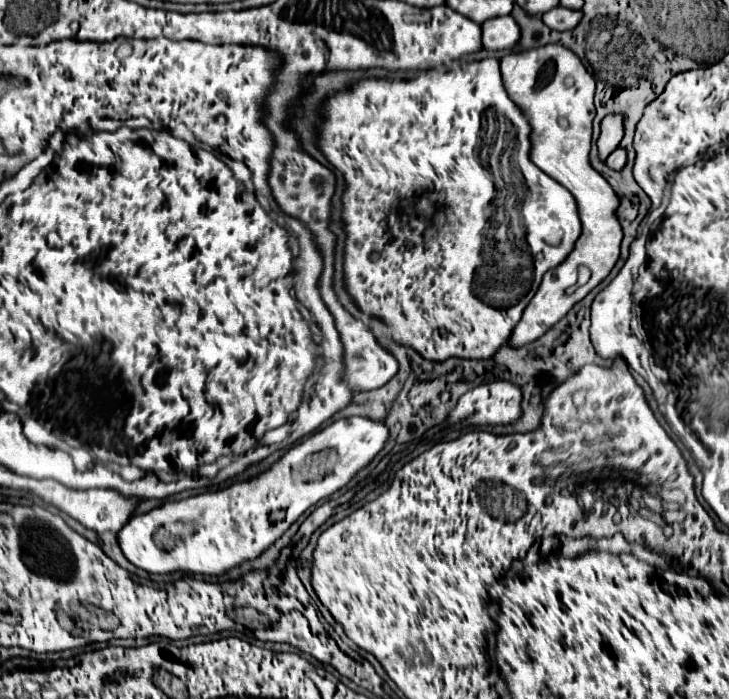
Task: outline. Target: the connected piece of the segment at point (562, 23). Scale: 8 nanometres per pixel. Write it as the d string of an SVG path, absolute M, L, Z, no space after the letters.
M553 7L549 13L543 13L541 19L549 29L569 31L569 29L573 29L573 25L577 25L577 21L581 21L581 11L571 11L565 7Z

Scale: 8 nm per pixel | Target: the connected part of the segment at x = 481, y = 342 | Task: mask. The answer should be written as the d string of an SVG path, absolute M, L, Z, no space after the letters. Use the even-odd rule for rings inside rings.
M487 57L481 61L473 61L467 67L461 67L455 71L447 71L447 73L439 73L439 75L419 75L419 77L409 79L409 81L389 79L389 77L381 77L381 79L371 77L371 79L355 81L349 87L339 89L339 91L331 93L329 97L325 97L319 109L321 109L323 123L319 125L319 131L317 131L319 133L317 147L325 155L327 163L345 177L345 191L341 195L341 201L343 201L343 215L341 217L343 217L343 229L345 229L345 249L343 249L345 251L345 263L343 263L345 279L343 281L345 281L345 289L351 295L351 299L355 301L355 305L363 313L373 315L377 319L383 319L391 337L399 345L415 349L427 361L437 363L437 361L447 361L451 357L477 359L477 361L493 359L495 353L499 351L499 347L509 343L511 331L519 323L523 309L527 307L527 303L535 295L543 275L549 269L553 269L565 261L565 257L569 255L569 251L575 245L575 239L581 235L581 223L579 223L577 205L575 205L573 195L569 195L569 191L565 187L561 187L549 175L545 175L529 159L531 123L529 123L529 117L509 99L509 95L503 87L503 79L501 79L499 59ZM421 188L427 189L427 198L440 204L439 210L437 212L435 210L433 216L415 215L411 217L411 220L409 218L406 229L405 226L396 225L387 227L387 215L389 215L389 209L395 205L395 201L401 197L417 198Z

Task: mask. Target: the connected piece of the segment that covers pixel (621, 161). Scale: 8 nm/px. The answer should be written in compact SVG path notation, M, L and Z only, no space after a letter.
M617 147L609 157L607 157L607 167L611 167L611 169L615 169L615 171L621 171L623 167L625 167L625 161L627 161L627 155L625 155L625 151L621 149L621 147Z

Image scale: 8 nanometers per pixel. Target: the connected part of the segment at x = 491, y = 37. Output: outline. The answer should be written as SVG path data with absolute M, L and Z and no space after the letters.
M511 15L493 17L483 23L483 49L487 51L501 51L511 49L519 41L519 25L513 21Z

